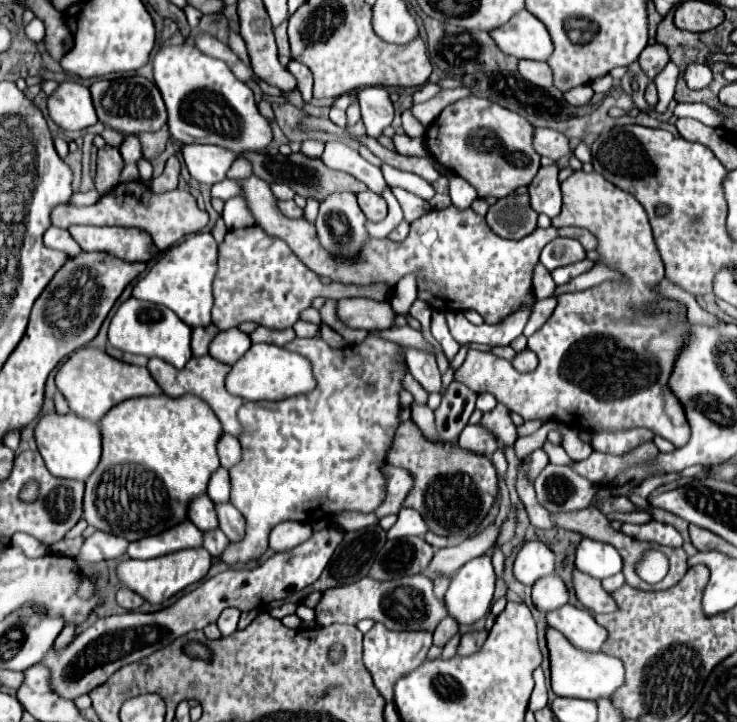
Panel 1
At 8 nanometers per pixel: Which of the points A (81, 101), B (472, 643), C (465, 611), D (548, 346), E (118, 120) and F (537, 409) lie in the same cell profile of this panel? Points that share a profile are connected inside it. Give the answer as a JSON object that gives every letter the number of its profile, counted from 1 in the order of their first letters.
{"A":1,"B":2,"C":3,"D":4,"E":5,"F":4}

